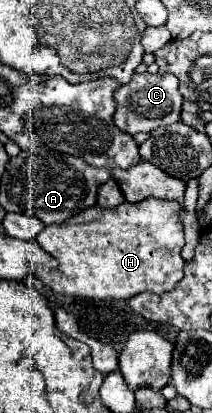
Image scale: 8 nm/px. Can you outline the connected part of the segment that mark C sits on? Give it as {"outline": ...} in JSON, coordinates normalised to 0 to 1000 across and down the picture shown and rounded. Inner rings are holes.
{"outline":[[[632,179],[632,189],[585,203],[538,228],[557,262],[538,276],[538,300],[594,320],[594,324],[651,324],[651,320],[717,320],[745,305],[792,305],[849,291],[849,257],[858,232],[840,223],[840,189],[821,179]]]}

